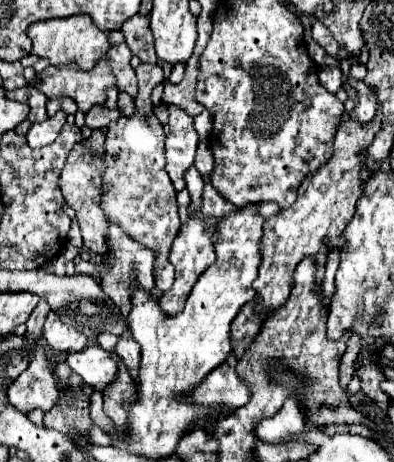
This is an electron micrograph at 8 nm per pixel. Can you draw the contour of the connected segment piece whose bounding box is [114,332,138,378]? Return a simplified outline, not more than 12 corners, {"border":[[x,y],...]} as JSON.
{"border":[[124,332],[114,352],[126,362],[132,378],[138,372],[138,346]]}

